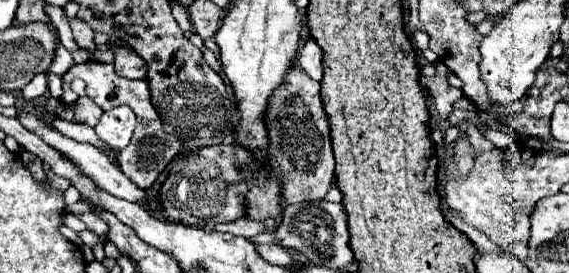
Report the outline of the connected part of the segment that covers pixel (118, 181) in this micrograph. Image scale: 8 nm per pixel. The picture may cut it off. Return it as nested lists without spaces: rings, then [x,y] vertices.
[[[19,112],[19,122],[21,122],[25,128],[29,128],[31,132],[35,132],[39,138],[43,138],[47,144],[51,144],[53,148],[57,148],[63,156],[67,156],[69,160],[73,160],[73,162],[79,166],[79,170],[81,170],[81,172],[85,172],[87,176],[91,176],[91,180],[95,180],[95,184],[99,184],[99,188],[103,188],[105,192],[111,192],[113,196],[123,198],[123,200],[131,200],[131,202],[145,202],[147,192],[145,192],[143,188],[139,188],[135,182],[131,182],[131,180],[121,172],[121,168],[119,168],[119,166],[115,166],[115,164],[113,164],[113,160],[111,160],[105,152],[101,152],[99,148],[95,148],[95,146],[91,146],[91,144],[75,142],[75,140],[71,140],[71,138],[67,138],[67,136],[63,136],[63,134],[55,132],[55,130],[53,130],[53,128],[49,128],[41,118],[37,118],[37,116],[33,116],[33,114]]]

